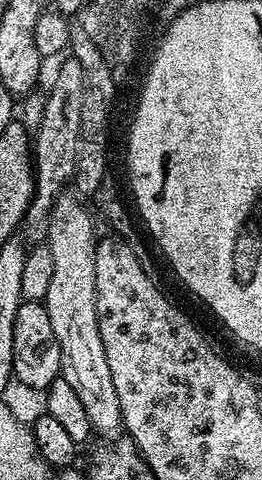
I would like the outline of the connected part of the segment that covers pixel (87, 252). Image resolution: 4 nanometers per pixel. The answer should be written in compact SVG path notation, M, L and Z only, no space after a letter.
M59 195L50 210L46 243L50 255L54 257L54 275L42 303L46 306L46 314L50 314L54 338L58 338L60 376L70 382L71 388L78 394L82 407L90 417L93 433L101 432L101 437L112 438L121 431L122 410L114 390L114 377L110 375L110 366L106 362L106 349L102 347L102 334L98 334L94 286L94 254L98 233L92 225L91 214L79 204L81 201L75 195L72 196Z

